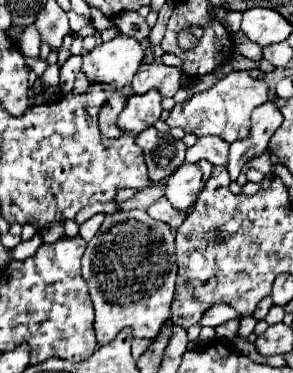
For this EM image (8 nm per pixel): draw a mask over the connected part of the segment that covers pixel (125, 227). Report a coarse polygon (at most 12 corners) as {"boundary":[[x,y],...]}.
{"boundary":[[106,216],[82,258],[98,344],[170,320],[174,234]]}

